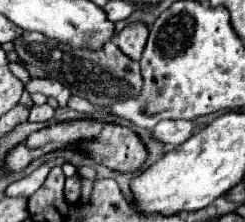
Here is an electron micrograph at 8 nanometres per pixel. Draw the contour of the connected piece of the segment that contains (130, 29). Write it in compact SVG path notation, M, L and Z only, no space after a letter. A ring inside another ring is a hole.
M130 22L126 24L126 28L116 36L116 44L118 48L130 56L132 60L140 60L140 54L144 50L148 38L148 26L144 22Z

